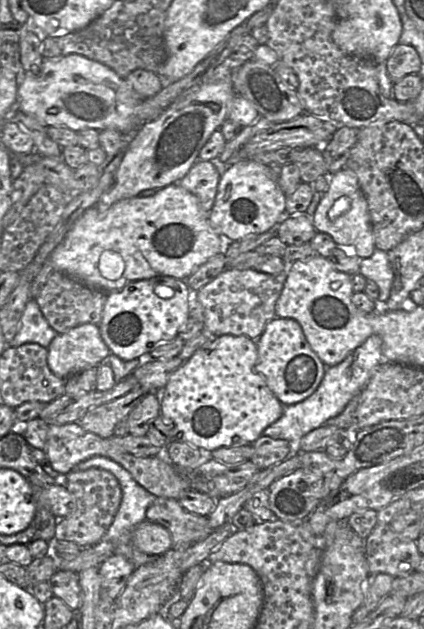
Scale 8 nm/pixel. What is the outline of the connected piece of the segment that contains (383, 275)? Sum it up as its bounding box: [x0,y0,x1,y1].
[359,248,394,302]

